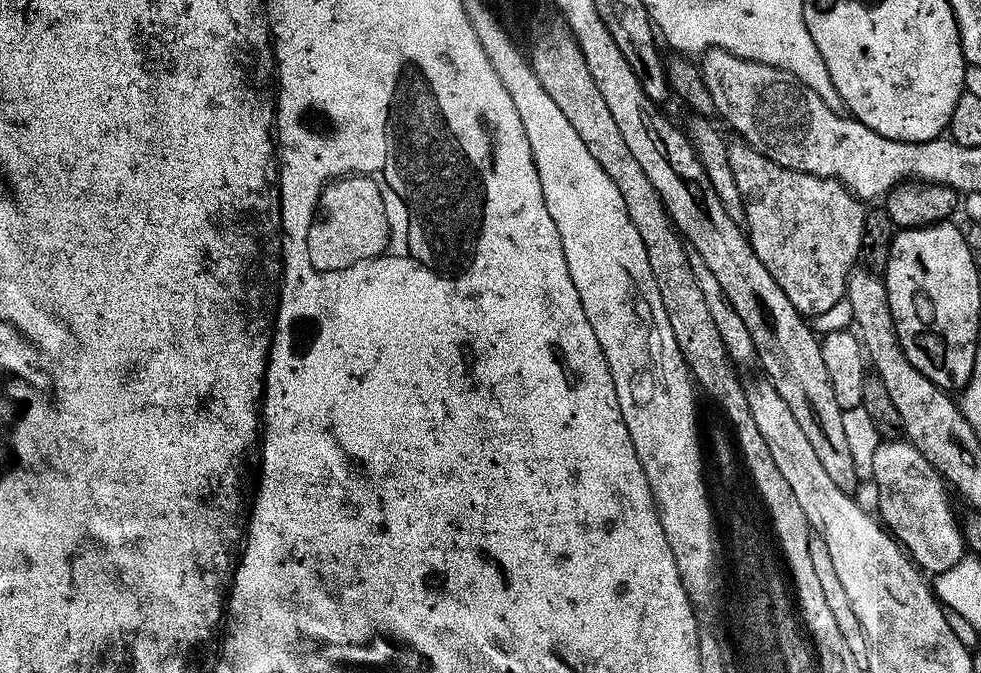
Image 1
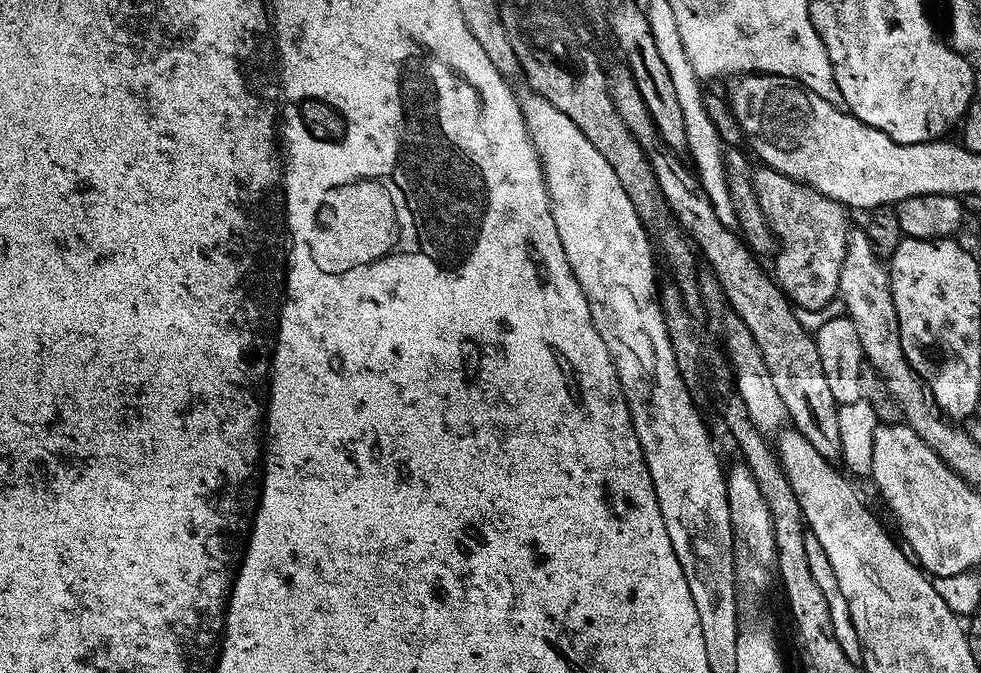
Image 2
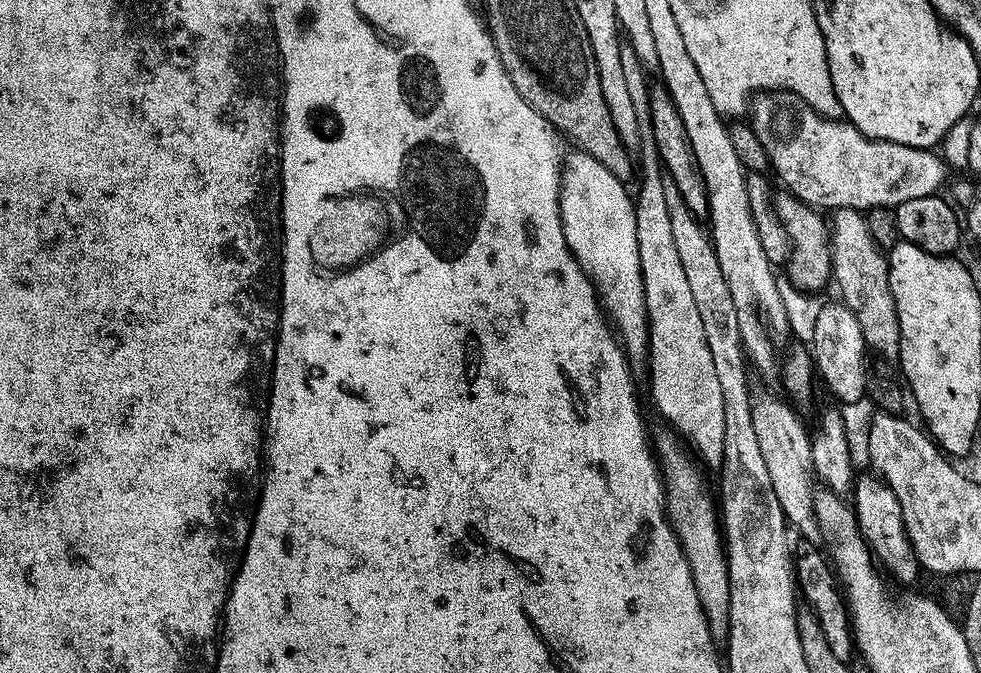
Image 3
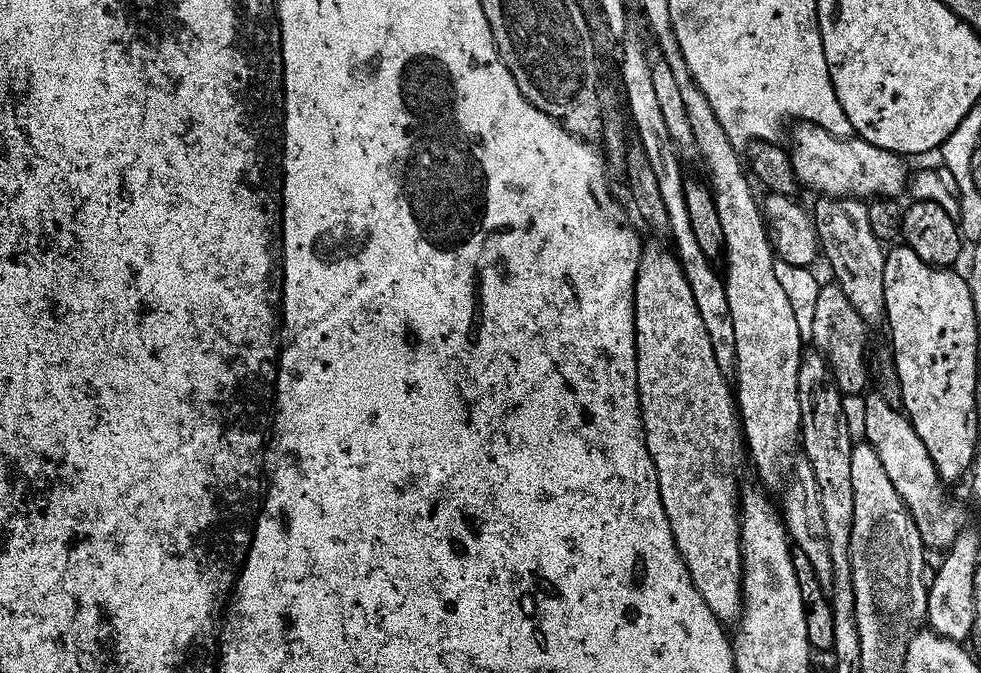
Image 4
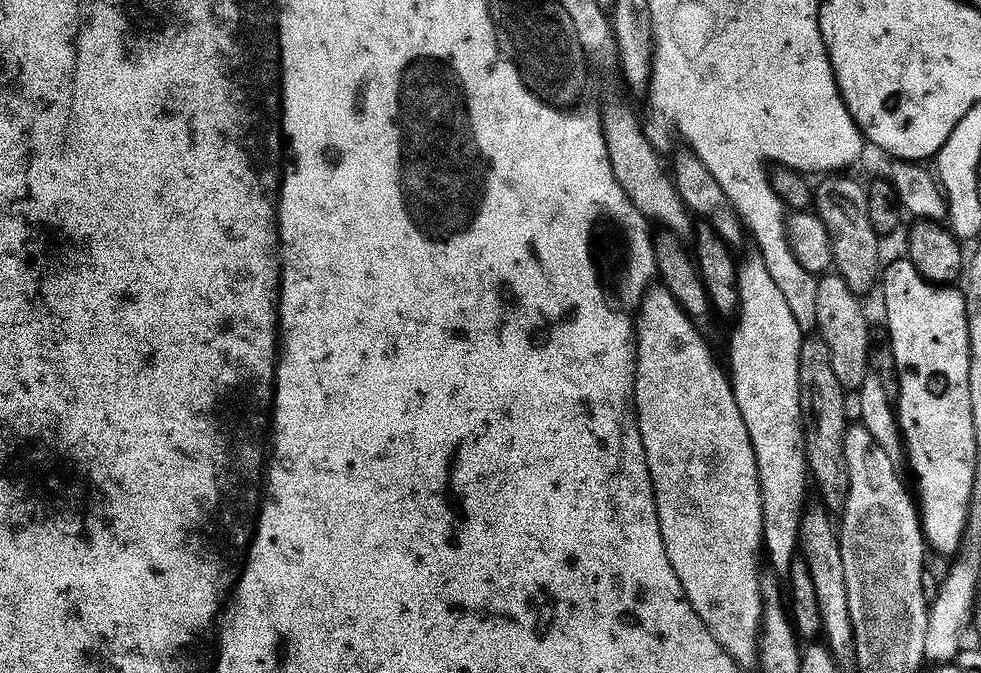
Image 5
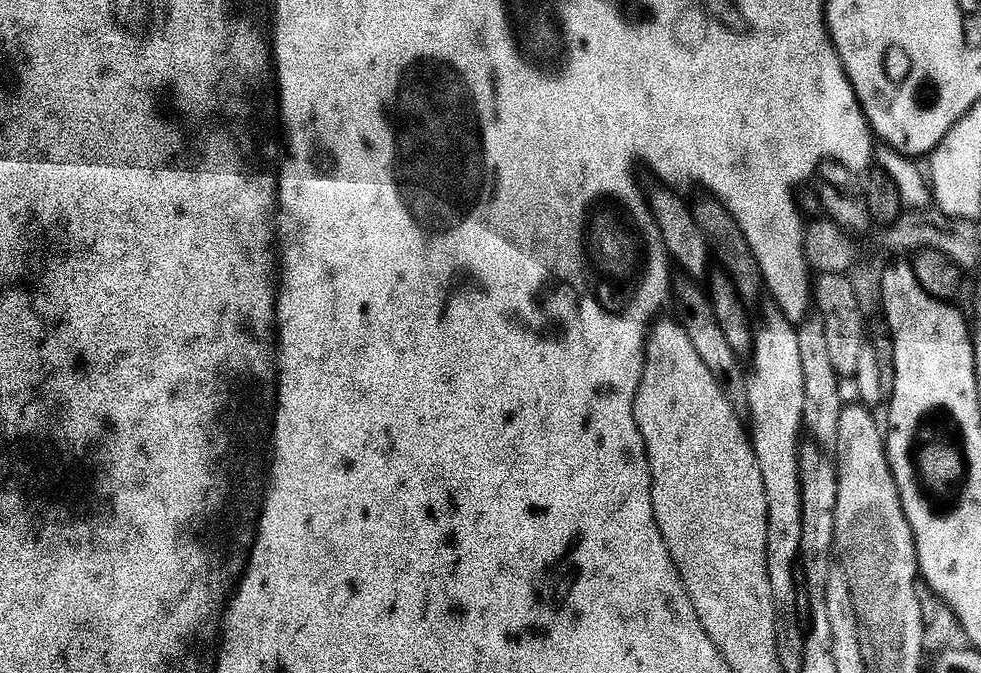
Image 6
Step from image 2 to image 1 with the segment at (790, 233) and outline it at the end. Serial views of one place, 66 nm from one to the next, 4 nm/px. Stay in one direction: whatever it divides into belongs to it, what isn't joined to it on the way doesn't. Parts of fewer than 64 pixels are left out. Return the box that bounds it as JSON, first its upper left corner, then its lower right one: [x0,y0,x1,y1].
[728,138,865,316]

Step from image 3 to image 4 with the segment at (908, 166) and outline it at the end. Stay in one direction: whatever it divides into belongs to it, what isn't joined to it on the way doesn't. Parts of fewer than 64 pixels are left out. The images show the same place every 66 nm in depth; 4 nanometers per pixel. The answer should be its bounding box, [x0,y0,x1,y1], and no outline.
[791,123,910,198]

